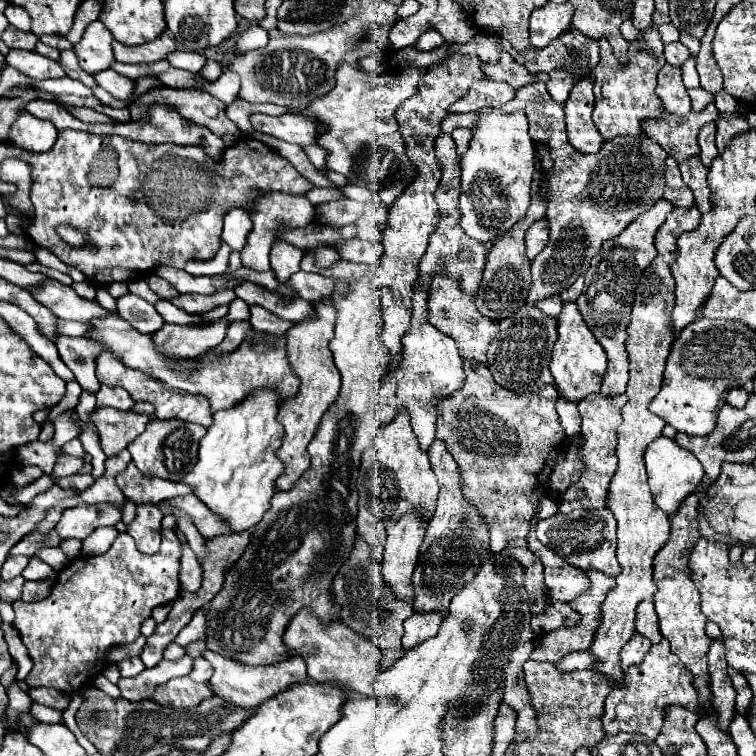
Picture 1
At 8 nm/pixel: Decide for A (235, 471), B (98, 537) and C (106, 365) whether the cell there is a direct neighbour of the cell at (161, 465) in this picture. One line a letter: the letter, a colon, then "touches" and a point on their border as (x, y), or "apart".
A: touches (197, 455)
B: apart
C: touches (184, 421)

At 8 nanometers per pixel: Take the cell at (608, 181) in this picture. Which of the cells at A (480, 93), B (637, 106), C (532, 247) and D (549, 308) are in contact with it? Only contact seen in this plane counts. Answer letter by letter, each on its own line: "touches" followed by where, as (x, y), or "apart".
A: touches (510, 99)
B: touches (624, 134)
C: touches (547, 238)
D: touches (545, 297)

